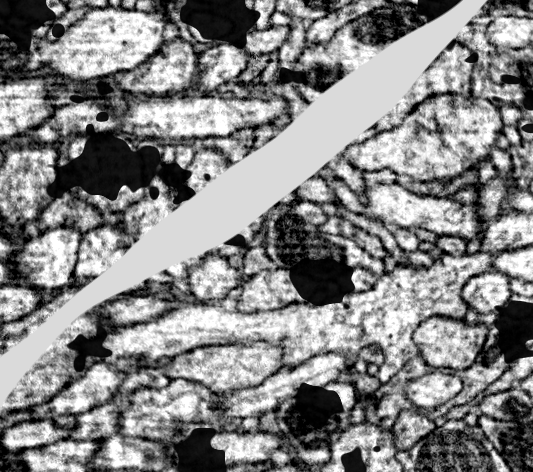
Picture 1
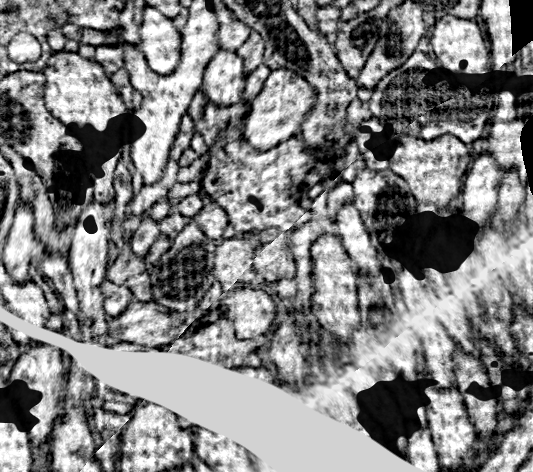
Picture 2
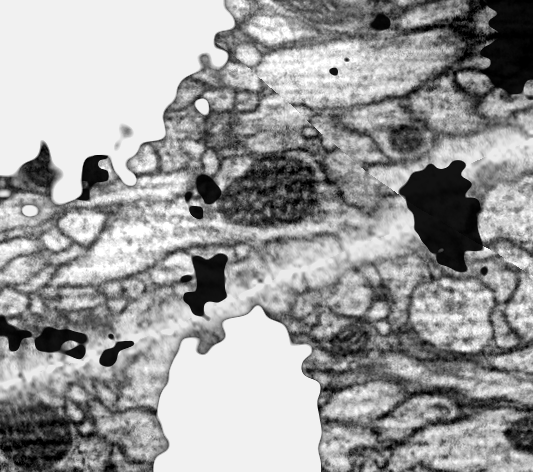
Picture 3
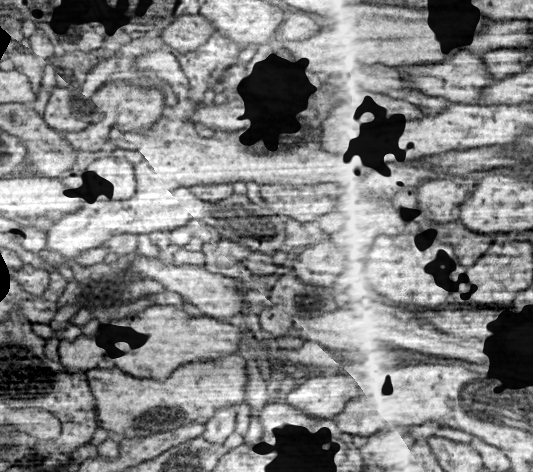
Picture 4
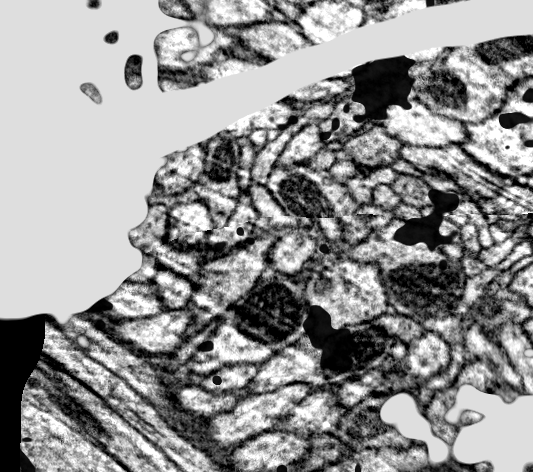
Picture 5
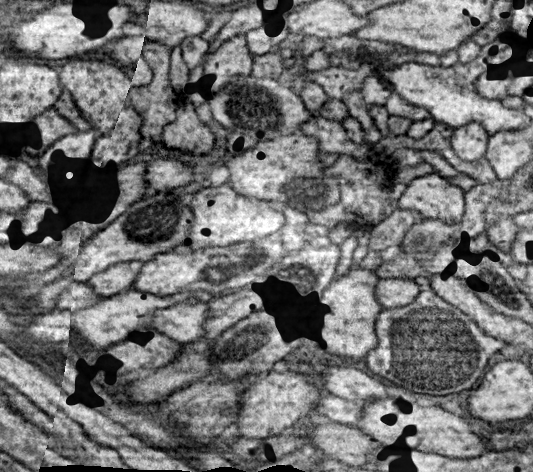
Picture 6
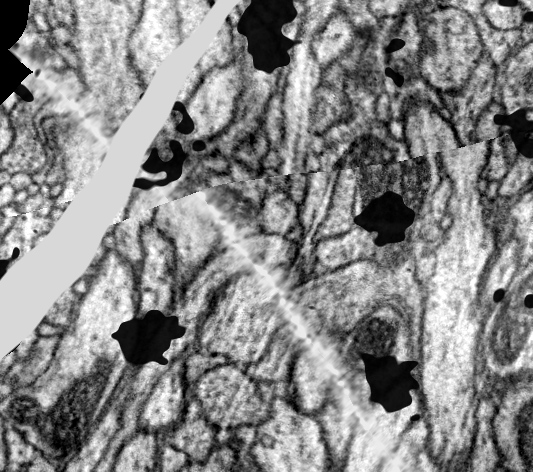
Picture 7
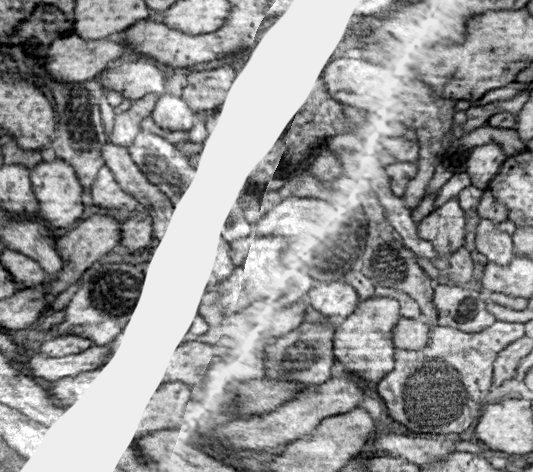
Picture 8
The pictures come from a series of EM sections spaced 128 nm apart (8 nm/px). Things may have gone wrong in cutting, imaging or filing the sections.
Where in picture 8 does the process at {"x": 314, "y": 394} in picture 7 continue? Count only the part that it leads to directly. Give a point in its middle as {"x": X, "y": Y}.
{"x": 58, "y": 192}

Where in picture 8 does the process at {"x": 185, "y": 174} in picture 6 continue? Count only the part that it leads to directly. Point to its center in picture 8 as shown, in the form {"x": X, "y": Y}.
{"x": 136, "y": 234}

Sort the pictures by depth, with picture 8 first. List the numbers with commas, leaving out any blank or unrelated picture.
8, 5, 6, 2, 1, 4, 3, 7

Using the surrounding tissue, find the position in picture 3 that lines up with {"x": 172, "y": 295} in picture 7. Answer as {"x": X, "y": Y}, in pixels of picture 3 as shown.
{"x": 451, "y": 391}

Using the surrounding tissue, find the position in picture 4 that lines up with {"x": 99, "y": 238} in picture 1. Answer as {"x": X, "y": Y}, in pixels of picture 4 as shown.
{"x": 433, "y": 218}

